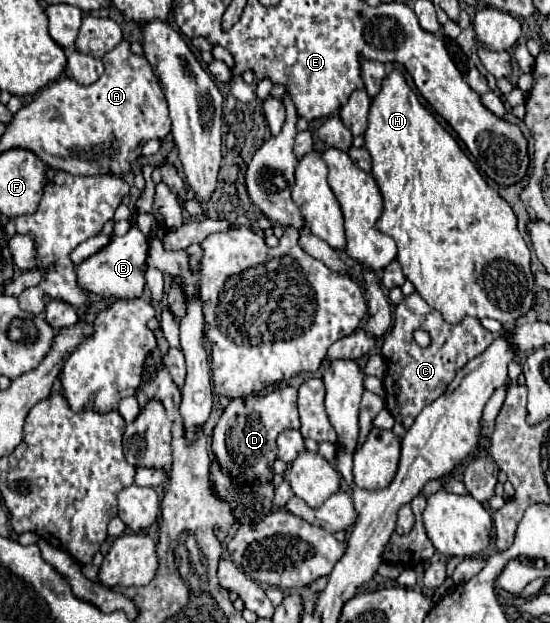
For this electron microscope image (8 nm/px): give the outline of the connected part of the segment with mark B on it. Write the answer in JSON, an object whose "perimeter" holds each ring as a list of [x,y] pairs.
{"perimeter":[[[132,226],[128,234],[114,236],[112,238],[112,250],[100,250],[88,260],[84,260],[78,266],[78,280],[80,286],[104,300],[130,300],[140,298],[144,292],[144,260],[148,256],[148,244],[144,244],[146,236],[138,230],[138,226]]]}

